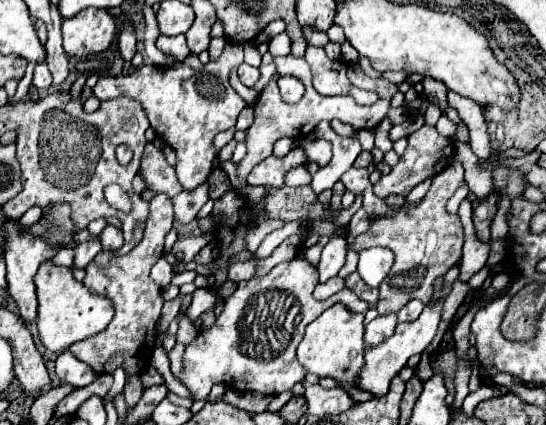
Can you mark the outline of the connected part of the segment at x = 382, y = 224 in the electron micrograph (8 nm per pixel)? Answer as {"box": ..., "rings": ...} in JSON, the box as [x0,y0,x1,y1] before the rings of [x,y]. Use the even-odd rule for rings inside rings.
{"box":[348,161,464,313],"rings":[[[452,161],[446,171],[438,173],[432,179],[432,187],[416,207],[402,207],[390,217],[372,219],[372,225],[366,233],[360,233],[354,243],[348,243],[348,249],[362,251],[368,247],[388,247],[394,253],[394,265],[388,277],[380,283],[376,311],[384,313],[398,313],[410,299],[420,299],[422,303],[430,303],[434,293],[434,281],[444,275],[452,265],[456,265],[462,257],[464,245],[464,231],[458,215],[450,215],[446,211],[446,201],[454,195],[454,191],[464,181],[464,167],[460,161]]]}

